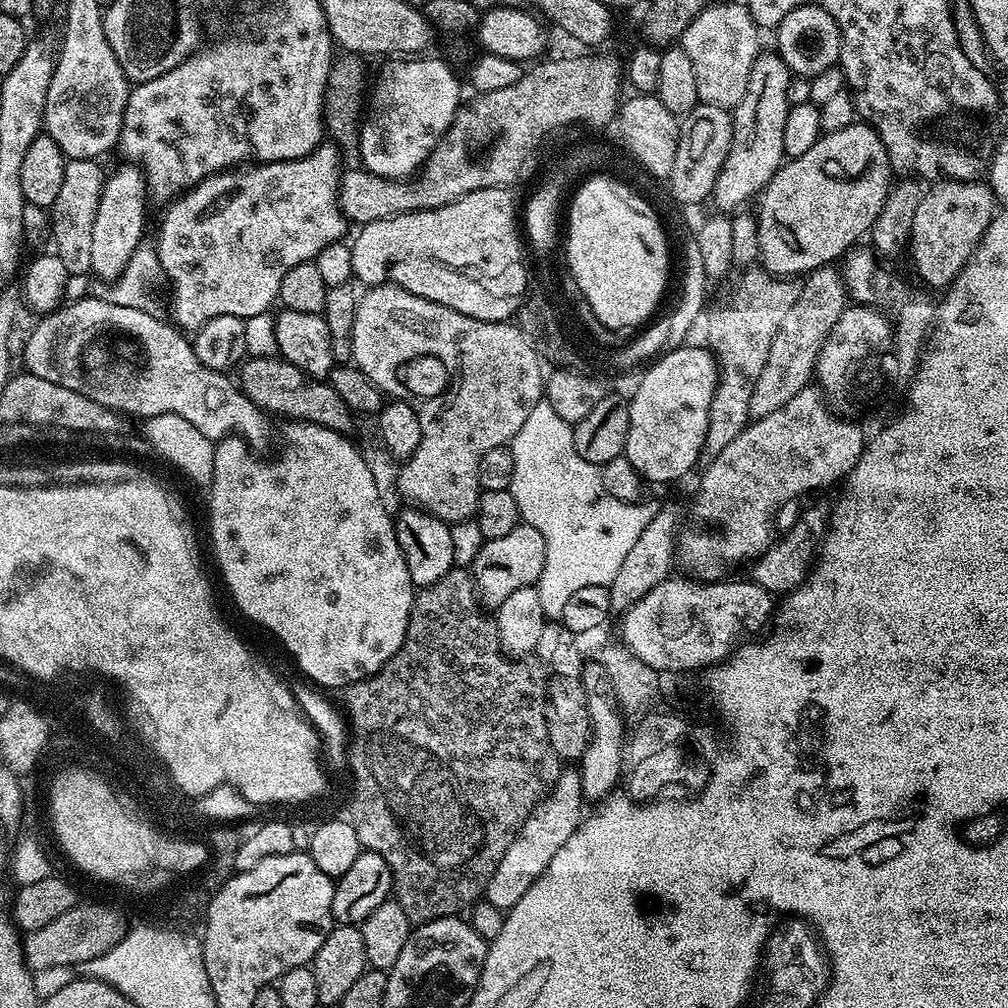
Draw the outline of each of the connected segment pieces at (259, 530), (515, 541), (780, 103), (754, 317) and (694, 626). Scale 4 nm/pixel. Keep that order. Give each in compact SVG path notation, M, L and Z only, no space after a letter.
M299 418L293 419L292 424L288 424L284 428L284 449L280 452L280 457L277 460L259 460L258 457L252 456L252 452L247 443L239 435L229 434L223 439L215 441L214 444L214 474L212 475L212 483L210 485L210 491L212 491L212 497L208 500L208 524L212 527L212 552L216 555L216 564L220 567L220 572L224 575L224 584L228 587L228 592L232 595L232 600L253 620L256 624L261 624L268 632L273 632L278 639L284 643L284 648L290 655L296 659L296 664L305 672L303 675L307 677L313 685L319 686L321 689L337 688L337 690L343 690L348 687L349 684L364 680L368 676L373 676L375 672L383 666L383 664L394 655L396 651L402 646L402 642L406 638L406 626L408 625L408 619L410 618L410 610L412 609L412 597L414 595L414 585L410 578L410 570L406 566L406 558L402 554L402 550L398 546L398 538L396 537L396 525L394 523L393 513L388 513L388 508L384 505L384 500L380 497L380 488L376 485L376 476L372 473L372 468L366 461L360 457L360 452L354 445L348 441L349 437L342 432L335 432L330 430L326 426L318 426L312 424L308 420L302 420Z
M521 522L514 530L510 530L510 534L502 534L502 538L484 540L481 545L472 560L470 575L479 603L485 609L495 610L499 604L506 602L506 598L510 598L510 594L514 594L514 590L531 588L539 581L546 544L542 542L542 534L538 534L534 526Z
M775 50L761 51L750 66L750 82L746 82L746 94L742 94L742 102L732 112L730 150L726 154L726 162L722 162L718 182L714 182L710 197L711 203L720 207L717 209L743 209L747 205L744 203L751 196L752 199L759 197L772 175L785 163L782 130L786 126L786 114L790 107L787 90L793 83L794 73Z
M752 266L736 280L736 285L729 290L728 296L716 300L703 309L704 336L707 347L716 357L718 379L716 389L708 411L706 438L702 449L705 457L711 458L722 454L743 428L750 423L748 399L762 366L770 354L770 342L778 334L778 326L790 314L790 306L798 302L801 281L796 278L774 276L760 266Z
M678 578L659 583L622 616L623 643L636 657L661 673L667 668L694 666L720 656L730 644L734 630L760 622L768 610L768 600L754 588L753 580L726 578L704 583Z

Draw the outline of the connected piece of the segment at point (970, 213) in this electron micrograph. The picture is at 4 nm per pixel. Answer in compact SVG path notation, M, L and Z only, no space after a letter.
M941 179L932 189L925 191L914 214L912 232L908 236L907 251L912 251L912 264L916 272L932 288L945 289L952 283L964 261L972 255L976 241L983 236L998 208L992 189L979 179Z

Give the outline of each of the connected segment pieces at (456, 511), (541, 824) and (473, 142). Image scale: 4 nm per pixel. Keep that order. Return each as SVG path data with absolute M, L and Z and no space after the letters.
M419 440L418 449L403 468L399 478L398 486L403 494L408 496L413 503L429 511L433 516L450 524L466 518L471 519L476 512L481 494L480 483L478 482L478 465L481 461L480 448L476 452L444 452L444 448L424 448L424 441Z
M572 766L565 767L544 799L536 805L526 822L522 822L506 854L502 854L490 882L484 888L483 895L486 899L502 910L516 905L518 898L522 898L522 894L526 894L526 890L548 868L550 858L554 858L554 854L566 844L566 838L576 832L584 807L586 801L579 771Z
M564 56L561 60L543 60L533 63L514 86L481 92L473 95L469 104L468 101L461 103L454 122L411 178L379 176L363 166L356 166L353 172L345 171L338 193L344 219L363 226L400 212L421 212L446 206L456 197L474 190L511 189L512 184L526 179L535 170L536 151L544 136L571 124L600 128L611 120L613 123L622 103L622 64L612 56Z

